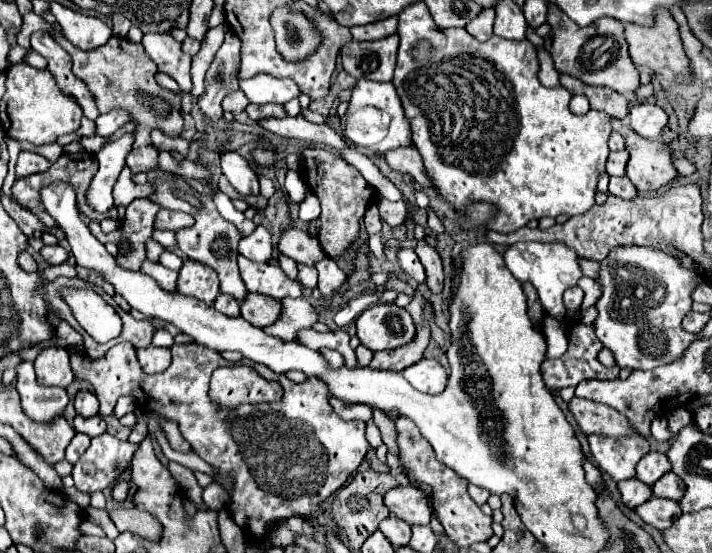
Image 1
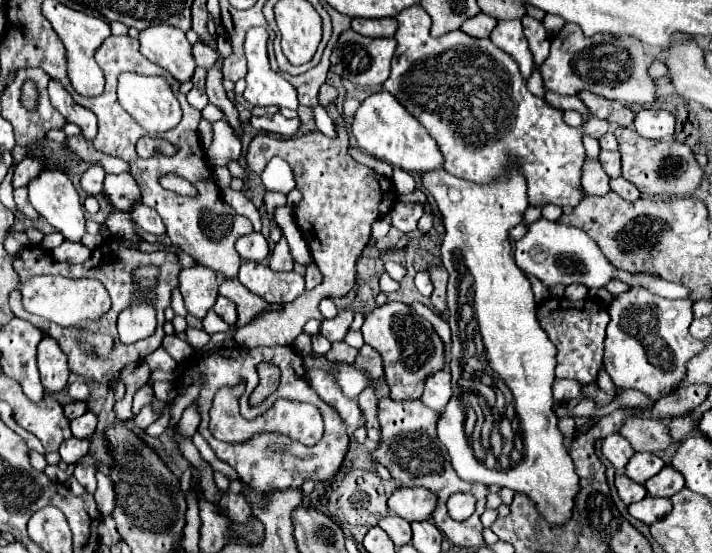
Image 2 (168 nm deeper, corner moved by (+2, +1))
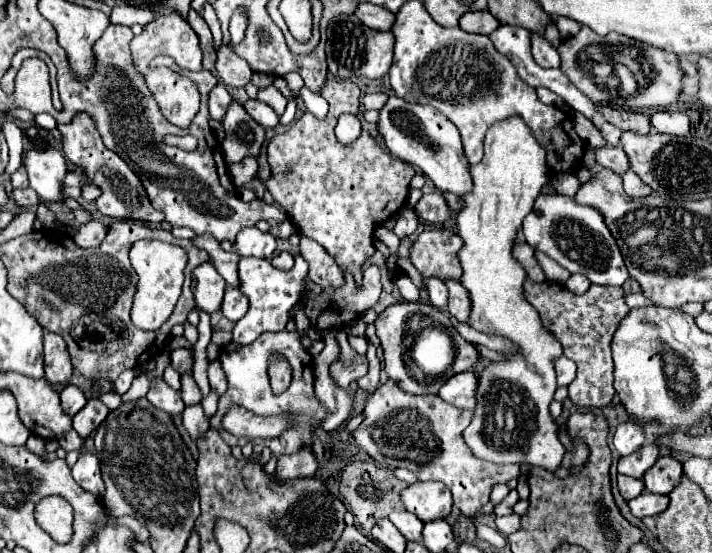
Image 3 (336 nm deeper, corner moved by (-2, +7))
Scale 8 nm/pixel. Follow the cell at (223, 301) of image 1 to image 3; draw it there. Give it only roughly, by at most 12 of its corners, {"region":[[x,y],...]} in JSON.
{"region":[[228,286],[222,312],[238,322],[248,312],[248,298]]}

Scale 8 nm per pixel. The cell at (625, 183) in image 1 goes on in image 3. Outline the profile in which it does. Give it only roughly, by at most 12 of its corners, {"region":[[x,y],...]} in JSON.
{"region":[[628,170],[622,174],[624,192],[632,198],[652,194],[652,188]]}

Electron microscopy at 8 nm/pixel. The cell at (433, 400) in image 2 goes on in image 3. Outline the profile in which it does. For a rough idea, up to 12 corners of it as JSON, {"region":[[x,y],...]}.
{"region":[[452,376],[438,396],[456,408],[476,408],[478,376]]}

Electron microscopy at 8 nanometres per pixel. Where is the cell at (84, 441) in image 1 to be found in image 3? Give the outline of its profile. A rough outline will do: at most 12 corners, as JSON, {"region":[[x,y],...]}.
{"region":[[76,430],[60,438],[60,446],[66,452],[80,450],[84,438]]}

